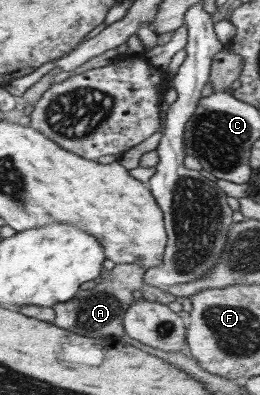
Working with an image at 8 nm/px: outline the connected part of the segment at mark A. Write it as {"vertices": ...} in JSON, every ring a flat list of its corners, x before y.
{"vertices":[[140,263,117,264,112,270,105,271,102,282,96,283,94,288,88,290,78,289,72,299,56,303,53,306,56,318,53,322,56,326,71,330,80,336,99,339,116,339,125,335,122,324,126,309,134,303,132,292,140,290,144,284,146,267]]}

